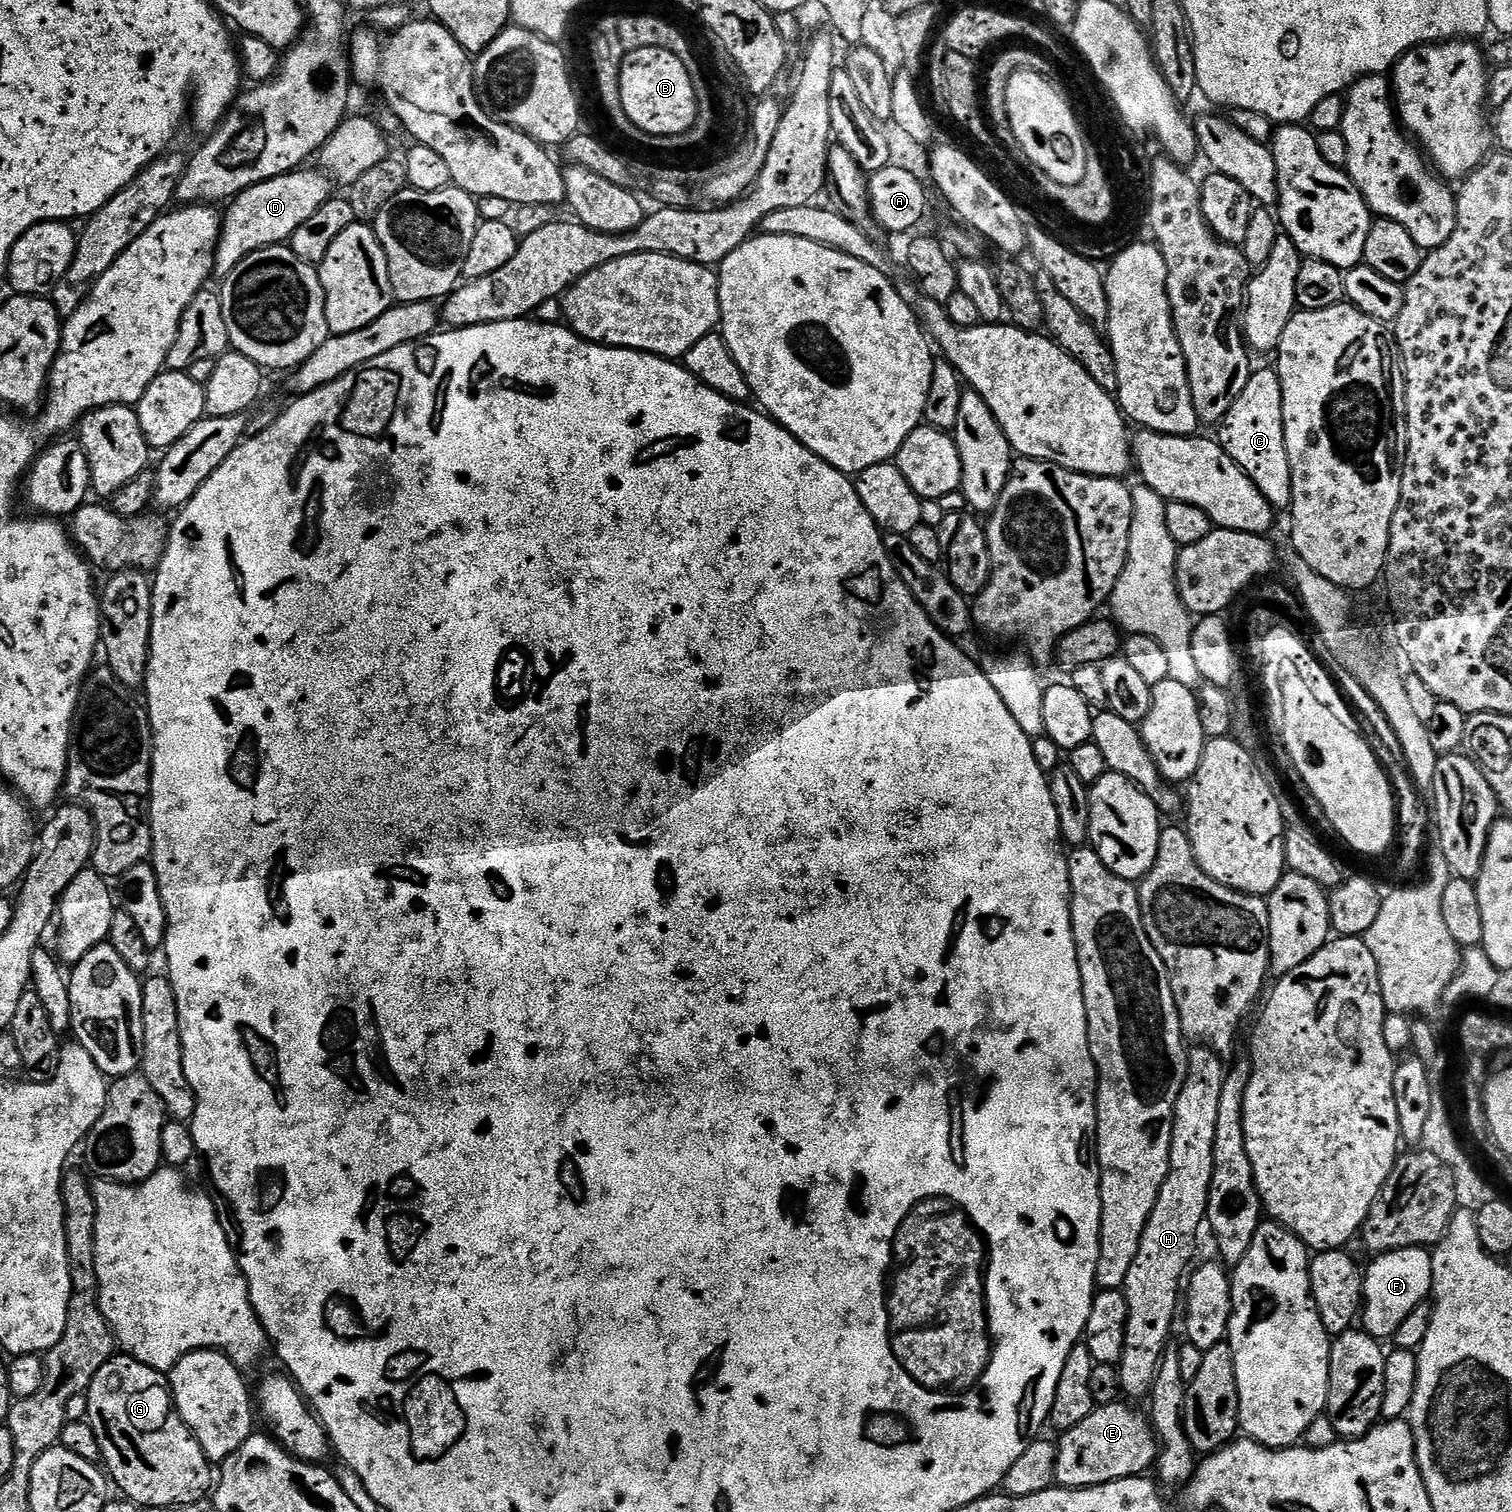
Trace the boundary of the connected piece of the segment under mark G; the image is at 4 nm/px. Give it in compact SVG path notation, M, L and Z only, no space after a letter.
M116 1354L106 1362L106 1366L102 1366L102 1370L98 1370L98 1374L94 1374L94 1382L86 1395L86 1422L94 1430L94 1438L98 1438L103 1467L111 1483L115 1487L117 1484L131 1503L155 1510L158 1506L198 1504L207 1497L204 1496L207 1492L209 1495L214 1484L213 1465L206 1458L202 1446L198 1446L194 1434L185 1426L183 1418L176 1413L172 1389L165 1373L138 1362L133 1356Z

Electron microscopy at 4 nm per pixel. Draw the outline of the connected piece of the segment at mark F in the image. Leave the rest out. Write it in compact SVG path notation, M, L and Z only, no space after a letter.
M1399 1248L1393 1252L1381 1252L1373 1260L1376 1261L1364 1272L1362 1328L1375 1340L1387 1342L1387 1340L1391 1341L1395 1337L1398 1326L1402 1326L1402 1322L1406 1322L1406 1318L1410 1318L1412 1311L1433 1295L1432 1252L1428 1248Z

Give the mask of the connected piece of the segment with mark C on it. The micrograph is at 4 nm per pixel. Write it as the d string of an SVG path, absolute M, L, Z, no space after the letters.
M1271 367L1253 371L1252 377L1246 382L1246 390L1238 394L1234 406L1224 415L1218 425L1218 443L1224 448L1224 453L1244 471L1258 486L1258 490L1272 504L1273 509L1287 509L1292 502L1292 471L1288 461L1288 447L1284 437L1284 402L1282 400L1282 386L1280 376Z

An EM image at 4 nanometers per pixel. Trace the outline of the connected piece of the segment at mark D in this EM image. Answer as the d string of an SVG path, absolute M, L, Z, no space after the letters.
M320 170L304 171L288 172L284 176L276 176L273 180L250 186L227 205L228 213L226 211L223 213L220 239L217 240L214 249L214 272L217 277L223 278L230 275L234 266L238 266L238 262L242 262L242 258L246 258L258 250L291 241L294 230L298 230L298 226L302 226L302 222L306 222L330 199L333 195L332 190L334 190L332 180Z

